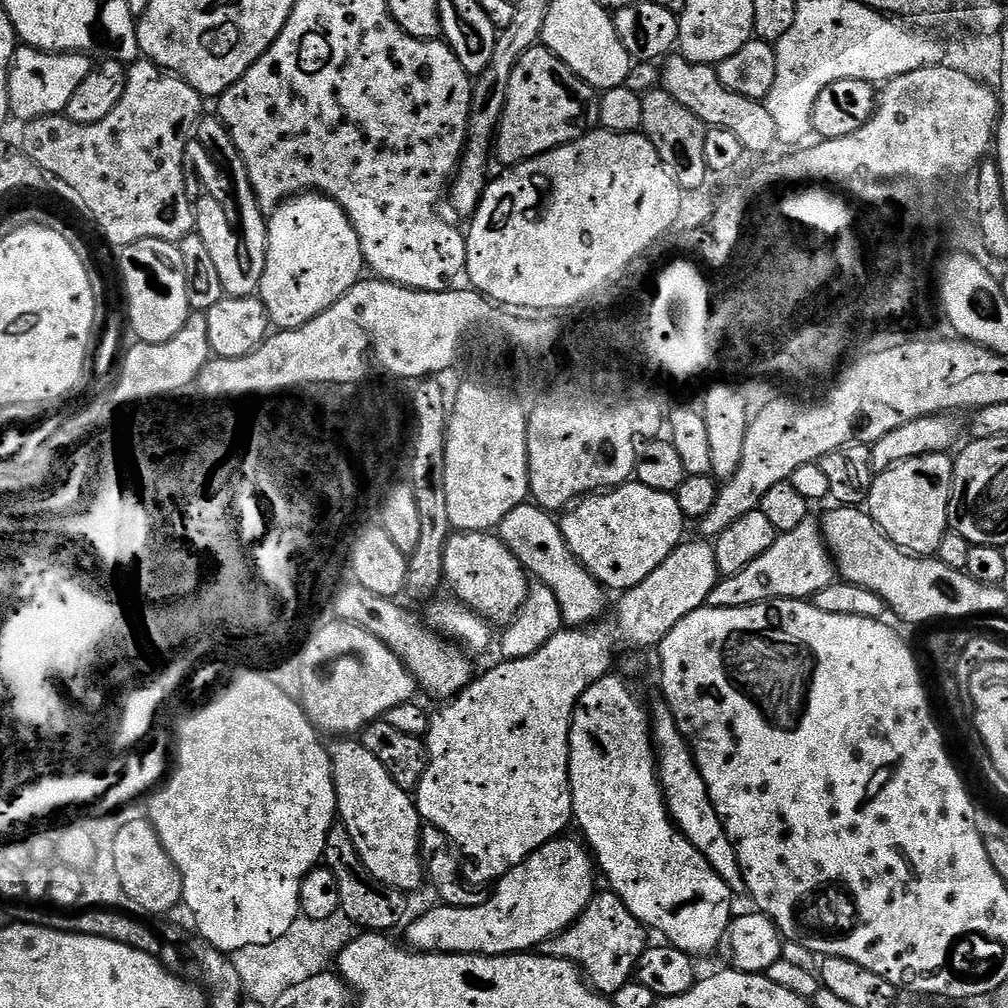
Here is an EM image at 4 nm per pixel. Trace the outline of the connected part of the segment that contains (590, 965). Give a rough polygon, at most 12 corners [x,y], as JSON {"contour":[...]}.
{"contour":[[611,890],[538,952],[622,990],[646,929]]}

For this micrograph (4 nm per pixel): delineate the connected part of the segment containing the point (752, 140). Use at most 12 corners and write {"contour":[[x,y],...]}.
{"contour":[[662,64],[662,88],[745,153],[777,147],[767,103],[726,90],[713,65]]}

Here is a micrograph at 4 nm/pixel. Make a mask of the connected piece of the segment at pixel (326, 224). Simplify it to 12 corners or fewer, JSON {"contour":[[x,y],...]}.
{"contour":[[331,196],[267,217],[258,299],[277,329],[342,298],[366,265]]}

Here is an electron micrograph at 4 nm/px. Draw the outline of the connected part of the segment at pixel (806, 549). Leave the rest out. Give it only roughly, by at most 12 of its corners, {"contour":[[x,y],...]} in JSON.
{"contour":[[821,525],[777,535],[707,607],[815,597],[834,582]]}

